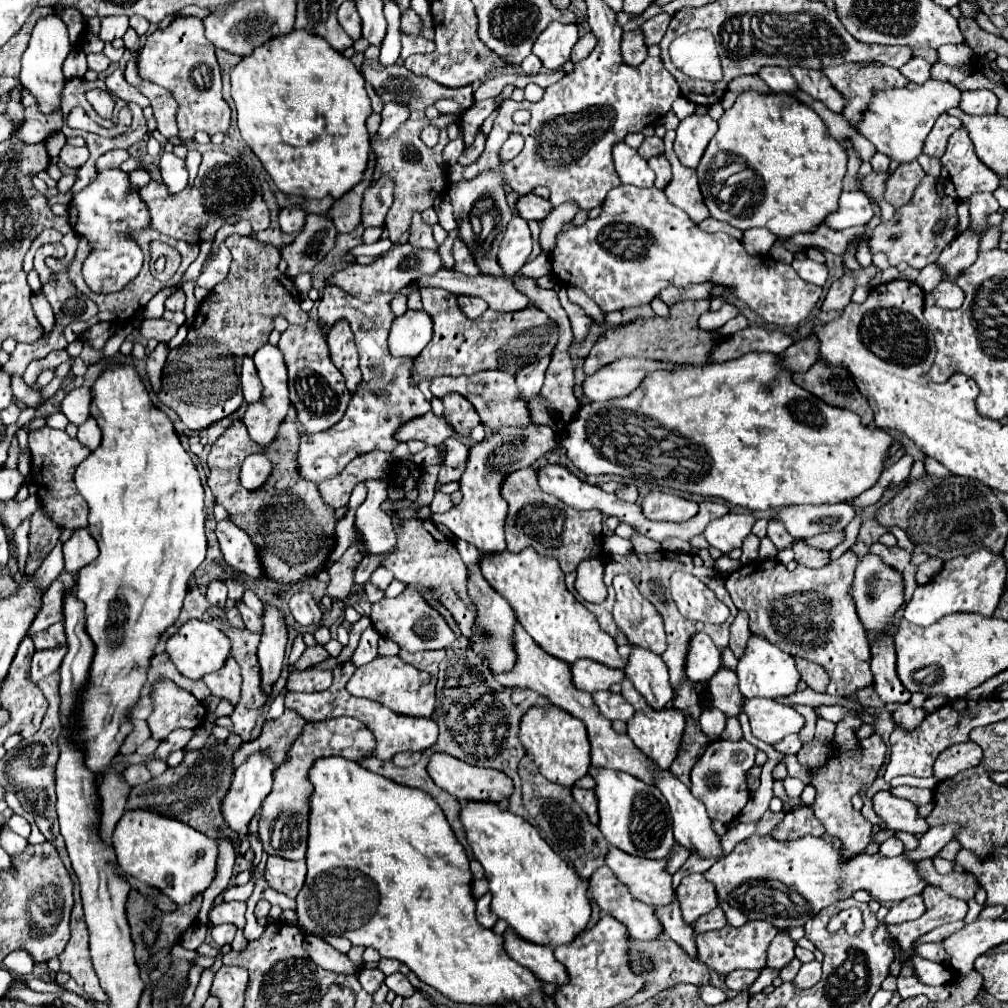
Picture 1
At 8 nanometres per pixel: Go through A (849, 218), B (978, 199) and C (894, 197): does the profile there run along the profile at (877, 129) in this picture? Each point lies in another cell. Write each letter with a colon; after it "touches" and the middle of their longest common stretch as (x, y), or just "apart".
A: apart
B: apart
C: touches (909, 161)

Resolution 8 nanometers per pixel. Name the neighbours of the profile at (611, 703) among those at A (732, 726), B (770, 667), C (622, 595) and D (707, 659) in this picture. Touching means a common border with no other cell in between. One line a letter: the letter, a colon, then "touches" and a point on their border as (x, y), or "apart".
A: apart
B: apart
C: apart
D: apart

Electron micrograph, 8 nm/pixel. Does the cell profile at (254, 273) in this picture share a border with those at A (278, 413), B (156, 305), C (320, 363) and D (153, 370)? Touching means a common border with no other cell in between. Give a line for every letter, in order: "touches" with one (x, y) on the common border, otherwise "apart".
A: touches (259, 348)
B: apart
C: touches (299, 323)
D: touches (162, 370)

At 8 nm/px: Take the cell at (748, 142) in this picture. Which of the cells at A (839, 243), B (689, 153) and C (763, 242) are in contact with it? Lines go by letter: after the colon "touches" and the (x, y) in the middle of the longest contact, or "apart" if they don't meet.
A: touches (801, 232)
B: touches (707, 145)
C: touches (763, 228)

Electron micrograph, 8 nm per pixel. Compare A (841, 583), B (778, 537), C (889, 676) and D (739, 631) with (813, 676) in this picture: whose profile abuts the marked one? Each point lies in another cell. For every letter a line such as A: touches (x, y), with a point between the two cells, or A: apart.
A: touches (820, 665)
B: apart
C: apart
D: apart

